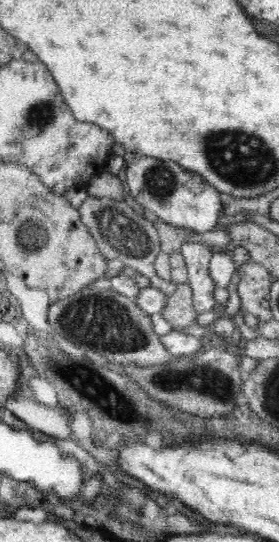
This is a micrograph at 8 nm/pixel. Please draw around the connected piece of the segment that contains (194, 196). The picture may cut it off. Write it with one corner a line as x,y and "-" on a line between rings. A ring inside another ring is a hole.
137,155
136,159
127,165
126,179
135,201
166,223
196,233
212,231
220,223
224,207
222,194
206,183
206,179
198,179
198,174
192,175
176,162

